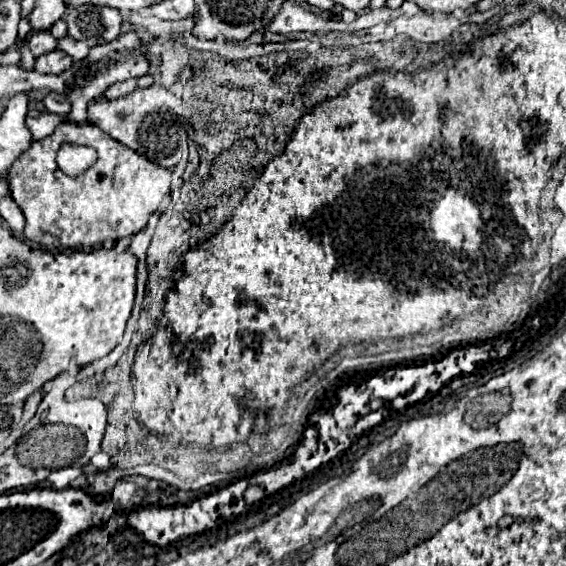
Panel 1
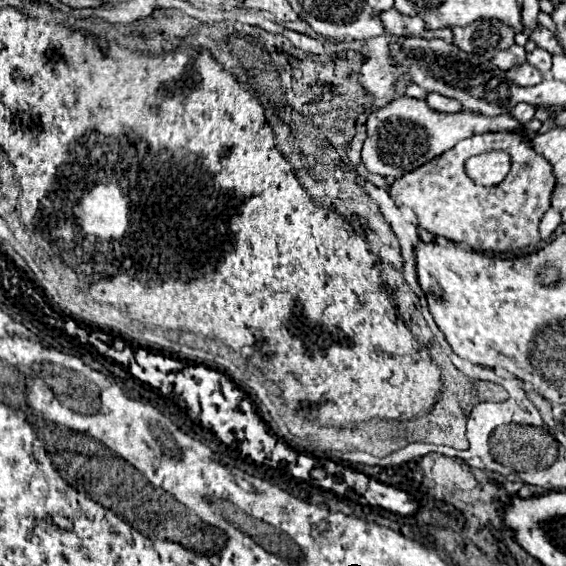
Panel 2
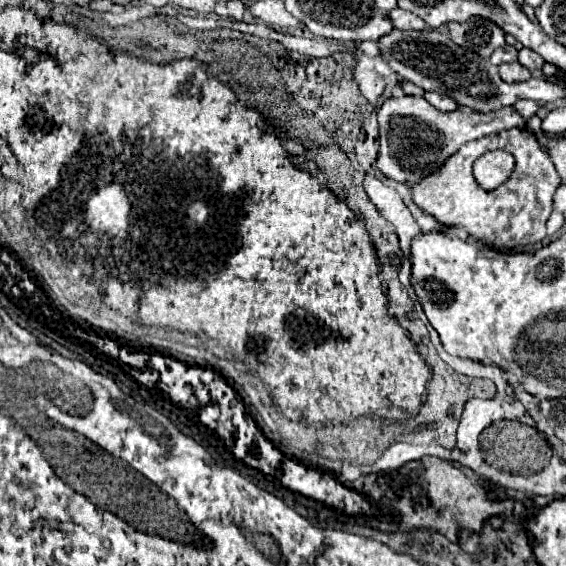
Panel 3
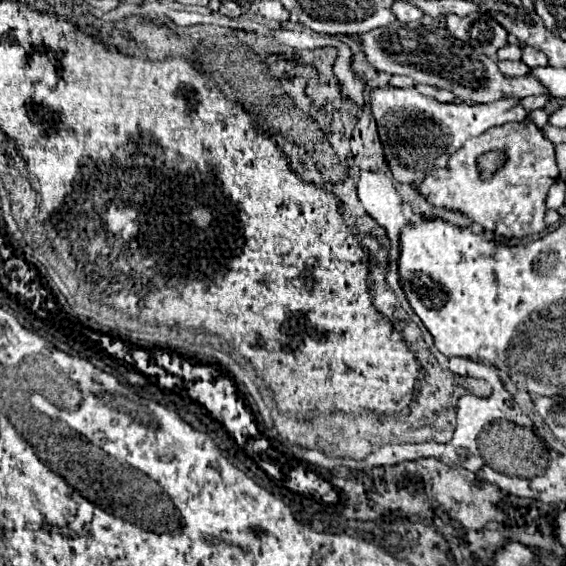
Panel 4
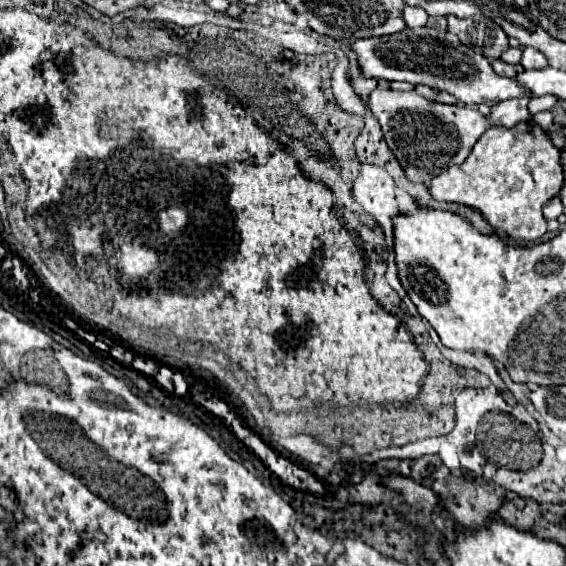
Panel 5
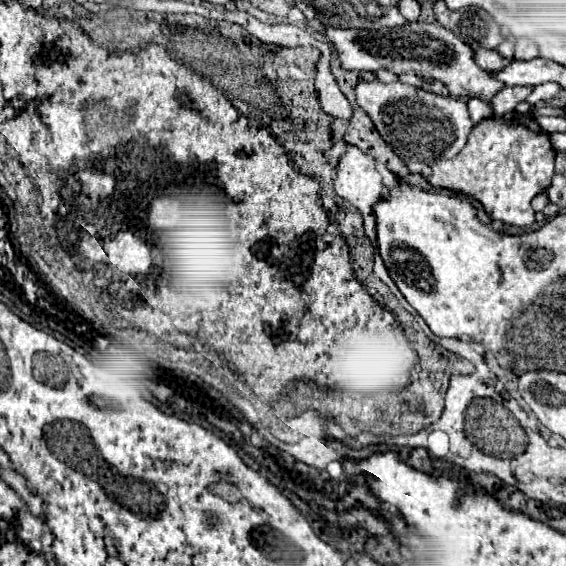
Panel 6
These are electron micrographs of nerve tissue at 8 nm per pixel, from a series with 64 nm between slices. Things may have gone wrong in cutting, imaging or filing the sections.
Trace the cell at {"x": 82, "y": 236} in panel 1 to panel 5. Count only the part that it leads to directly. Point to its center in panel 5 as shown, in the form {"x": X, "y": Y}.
{"x": 512, "y": 172}

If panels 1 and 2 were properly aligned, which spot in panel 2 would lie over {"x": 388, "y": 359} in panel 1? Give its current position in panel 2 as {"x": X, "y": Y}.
{"x": 179, "y": 352}

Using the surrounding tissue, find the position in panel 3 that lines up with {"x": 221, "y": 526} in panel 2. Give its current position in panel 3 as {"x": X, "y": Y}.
{"x": 223, "y": 532}

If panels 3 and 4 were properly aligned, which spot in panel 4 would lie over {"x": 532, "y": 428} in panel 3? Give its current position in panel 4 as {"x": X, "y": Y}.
{"x": 533, "y": 432}

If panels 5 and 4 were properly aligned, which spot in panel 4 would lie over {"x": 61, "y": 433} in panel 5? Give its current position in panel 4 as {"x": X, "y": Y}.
{"x": 56, "y": 433}

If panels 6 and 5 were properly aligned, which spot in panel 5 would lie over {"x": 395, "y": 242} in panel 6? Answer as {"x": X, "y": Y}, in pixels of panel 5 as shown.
{"x": 404, "y": 250}

